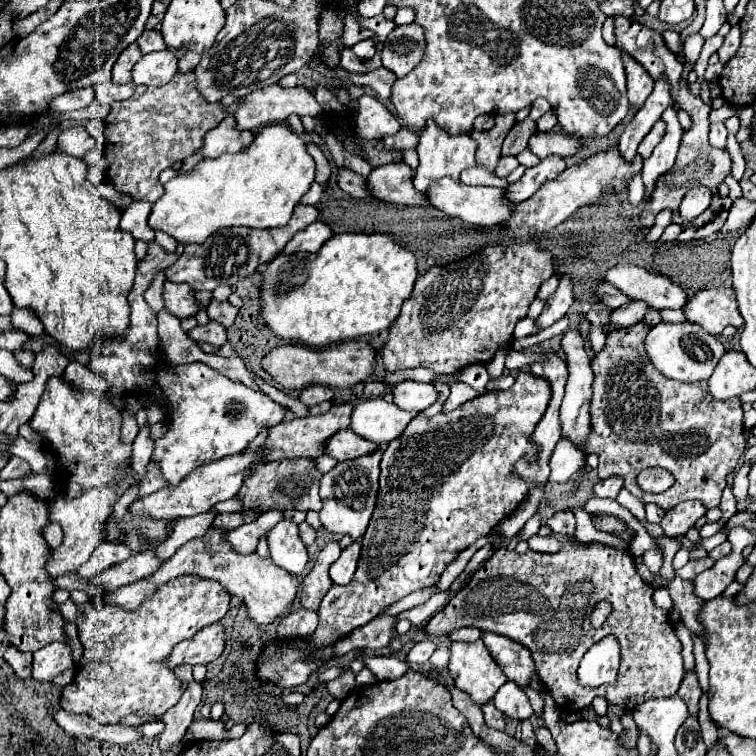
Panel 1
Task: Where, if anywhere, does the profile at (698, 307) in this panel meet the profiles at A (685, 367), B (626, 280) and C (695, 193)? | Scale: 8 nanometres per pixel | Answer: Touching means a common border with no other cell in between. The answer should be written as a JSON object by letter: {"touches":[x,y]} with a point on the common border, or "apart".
{"A":{"touches":[703,328]},"B":{"touches":[686,302]},"C":"apart"}

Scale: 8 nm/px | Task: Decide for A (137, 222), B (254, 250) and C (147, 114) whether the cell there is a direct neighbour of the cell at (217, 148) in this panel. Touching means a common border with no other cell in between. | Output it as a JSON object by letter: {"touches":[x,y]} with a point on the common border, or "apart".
{"A":"apart","B":"apart","C":{"touches":[209,132]}}

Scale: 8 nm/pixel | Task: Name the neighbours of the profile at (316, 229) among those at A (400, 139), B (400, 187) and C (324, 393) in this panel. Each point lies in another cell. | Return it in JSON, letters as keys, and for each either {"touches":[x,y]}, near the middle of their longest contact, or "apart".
{"A":"apart","B":"apart","C":"apart"}

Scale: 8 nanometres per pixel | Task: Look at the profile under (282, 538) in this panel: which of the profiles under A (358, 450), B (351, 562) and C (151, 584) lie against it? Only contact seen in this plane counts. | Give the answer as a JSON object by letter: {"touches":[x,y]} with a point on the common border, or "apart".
{"A":"apart","B":"apart","C":{"touches":[282,568]}}

